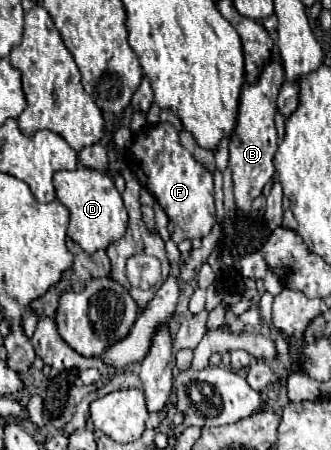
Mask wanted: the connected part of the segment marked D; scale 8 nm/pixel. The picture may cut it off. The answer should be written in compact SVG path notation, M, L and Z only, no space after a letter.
M78 166L76 170L60 170L54 174L56 198L70 210L68 238L72 238L88 254L106 250L112 242L122 238L128 226L128 214L122 204L122 196L114 186L114 180L98 170Z

